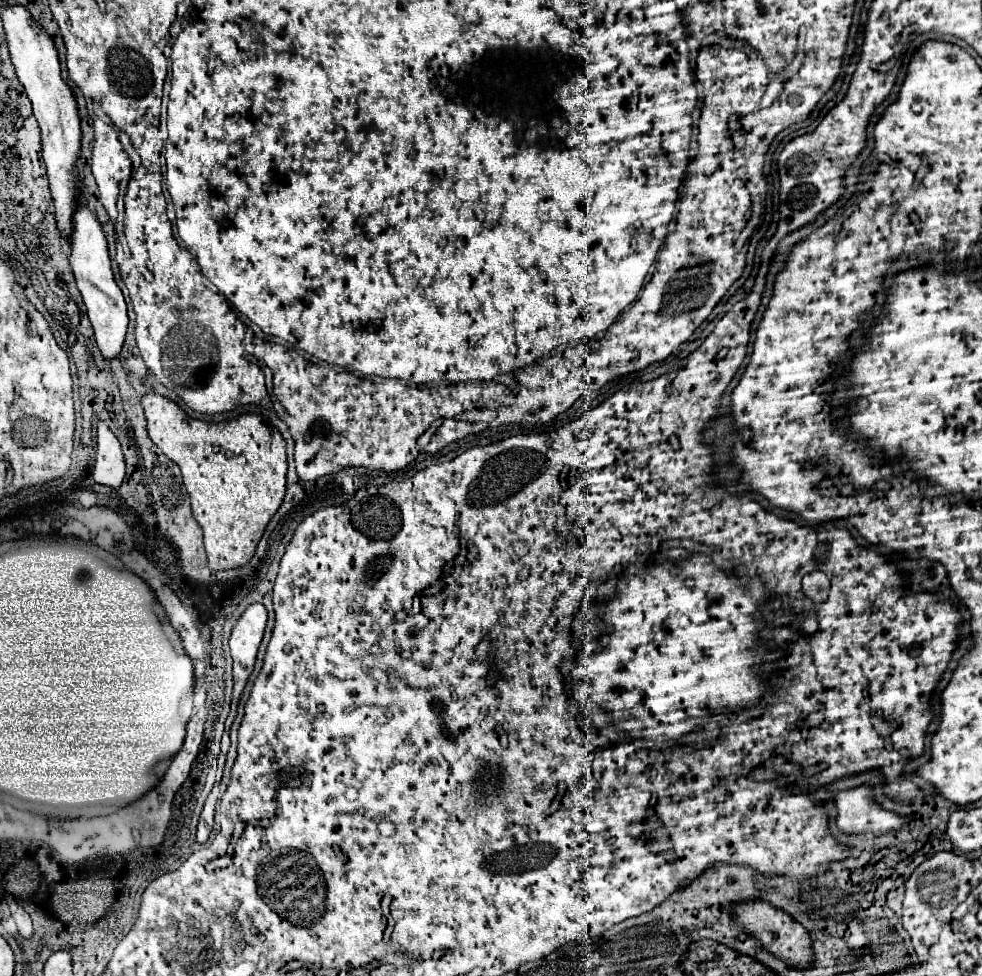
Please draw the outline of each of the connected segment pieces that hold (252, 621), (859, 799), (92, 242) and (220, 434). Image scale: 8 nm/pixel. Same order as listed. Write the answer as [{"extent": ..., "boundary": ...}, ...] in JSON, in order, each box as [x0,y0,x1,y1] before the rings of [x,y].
[{"extent":[222,603,268,753],"boundary":[[[254,603],[244,611],[244,615],[238,619],[238,623],[232,629],[230,653],[234,659],[234,699],[232,699],[232,711],[226,721],[226,733],[222,737],[222,753],[228,753],[230,747],[230,737],[228,737],[230,725],[236,717],[236,707],[246,687],[246,681],[254,669],[256,653],[266,629],[266,619],[268,619],[266,607],[262,603]]]},{"extent":[834,787,908,833],"boundary":[[[858,787],[850,791],[842,791],[834,797],[834,803],[840,811],[836,823],[844,833],[882,833],[900,829],[908,817],[900,817],[896,813],[884,811],[878,803],[872,801],[870,787]]]},{"extent":[70,201,128,361],"boundary":[[[80,201],[76,213],[74,213],[74,231],[70,237],[70,265],[76,277],[76,285],[84,297],[86,305],[86,315],[94,327],[94,337],[98,343],[98,349],[102,351],[102,357],[112,361],[118,359],[124,337],[126,337],[126,327],[128,327],[128,315],[126,315],[126,301],[120,291],[120,287],[114,281],[112,269],[110,269],[110,257],[108,257],[108,245],[106,237],[102,233],[100,223],[96,221],[96,215],[88,209],[86,201]]]},{"extent":[142,393,286,571],"boundary":[[[150,393],[142,397],[142,407],[148,419],[148,435],[158,449],[172,459],[184,479],[184,487],[190,495],[192,515],[204,533],[204,547],[208,565],[214,571],[226,571],[246,565],[264,535],[264,529],[272,515],[278,511],[286,491],[286,441],[276,427],[268,425],[260,415],[240,415],[238,419],[222,423],[206,423],[188,417],[174,401]]]}]

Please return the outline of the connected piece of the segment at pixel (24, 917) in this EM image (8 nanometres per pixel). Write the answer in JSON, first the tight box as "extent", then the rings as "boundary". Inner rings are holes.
{"extent":[12,907,32,939],"boundary":[[[18,907],[14,913],[12,913],[12,917],[14,917],[14,921],[16,921],[16,925],[18,925],[18,933],[24,937],[24,939],[30,939],[32,937],[32,919],[30,919],[30,915],[22,909],[22,907]]]}

